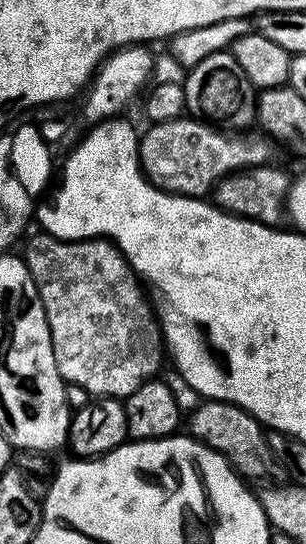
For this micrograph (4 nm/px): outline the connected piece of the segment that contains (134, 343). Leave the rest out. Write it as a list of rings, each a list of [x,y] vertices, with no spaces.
[[[42,231],[35,237],[26,238],[25,244],[27,269],[45,307],[45,319],[49,323],[49,335],[53,343],[53,359],[64,382],[85,387],[85,391],[95,399],[125,399],[133,395],[137,387],[152,380],[163,365],[165,338],[160,318],[156,310],[155,313],[151,310],[143,294],[144,286],[131,264],[124,259],[123,252],[106,239],[62,241]]]

